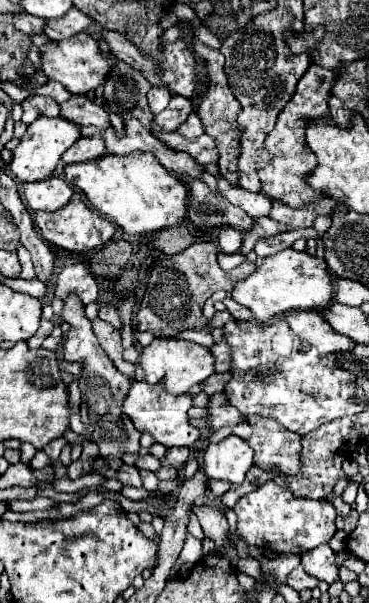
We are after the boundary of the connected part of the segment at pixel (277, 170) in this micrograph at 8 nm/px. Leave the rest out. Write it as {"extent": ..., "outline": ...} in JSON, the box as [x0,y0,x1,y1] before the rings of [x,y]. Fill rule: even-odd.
{"extent":[258,64,336,208],"outline":[[[310,64],[310,68],[306,70],[306,74],[300,78],[300,82],[296,86],[292,100],[278,114],[276,126],[266,136],[266,142],[264,142],[272,160],[268,162],[268,166],[264,166],[258,172],[260,182],[262,182],[262,190],[270,198],[280,200],[292,208],[302,208],[320,196],[320,192],[316,192],[312,186],[308,186],[304,182],[304,176],[308,172],[312,172],[316,166],[316,156],[310,152],[310,148],[302,140],[304,140],[304,130],[306,130],[306,118],[322,118],[322,116],[330,114],[328,98],[330,98],[330,88],[334,84],[334,76],[336,74],[332,70]]]}

